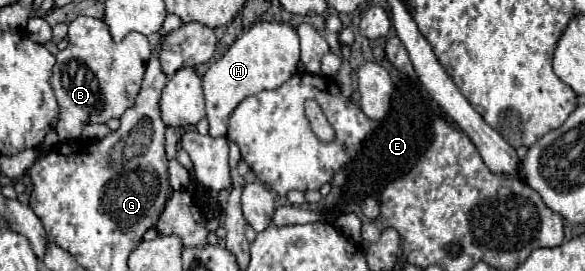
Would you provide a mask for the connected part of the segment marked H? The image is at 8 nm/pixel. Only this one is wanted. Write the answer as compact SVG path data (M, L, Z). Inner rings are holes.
M258 21L254 23L246 33L242 33L230 47L228 51L208 67L206 75L202 77L202 91L206 97L206 117L208 117L208 133L210 137L222 137L228 131L228 119L234 111L234 107L238 107L238 103L242 103L242 99L256 95L264 89L276 89L282 83L286 83L294 73L296 73L296 63L300 59L300 49L298 49L298 35L296 29L284 23L266 23L266 21Z

